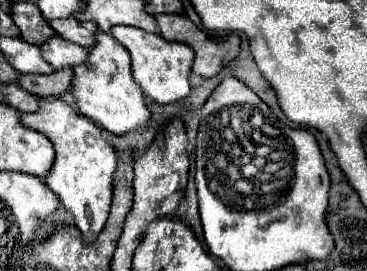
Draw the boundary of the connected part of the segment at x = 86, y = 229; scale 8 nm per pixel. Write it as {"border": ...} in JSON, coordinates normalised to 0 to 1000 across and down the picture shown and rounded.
{"border":[[[109,365],[104,417],[65,417],[60,454],[76,476],[120,491],[153,557],[147,609],[125,653],[125,683],[169,734],[180,779],[196,793],[202,830],[218,845],[229,897],[240,904],[251,875],[278,860],[311,712],[311,631],[322,609],[322,579],[311,542],[283,513],[278,476],[267,476],[251,446],[234,446],[218,417],[207,417],[169,365]]]}

